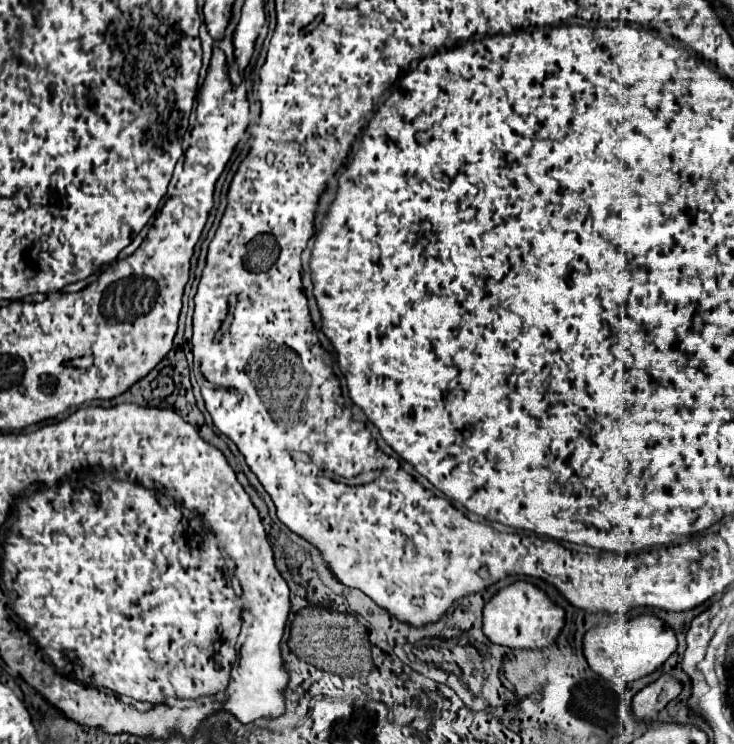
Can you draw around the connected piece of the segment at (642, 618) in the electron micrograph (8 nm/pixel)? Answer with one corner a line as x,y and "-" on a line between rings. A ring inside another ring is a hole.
640,614
636,622
640,626
636,624
632,630
618,630
618,622
610,622
606,626
594,626
584,634
584,656
590,668
614,684
628,684
658,670
676,650
676,634
662,618

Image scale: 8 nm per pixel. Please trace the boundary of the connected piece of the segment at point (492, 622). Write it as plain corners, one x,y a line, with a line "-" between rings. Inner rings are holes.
512,582
498,590
484,606
484,634
494,644
510,648
544,648
550,646
564,626
564,610
532,582

